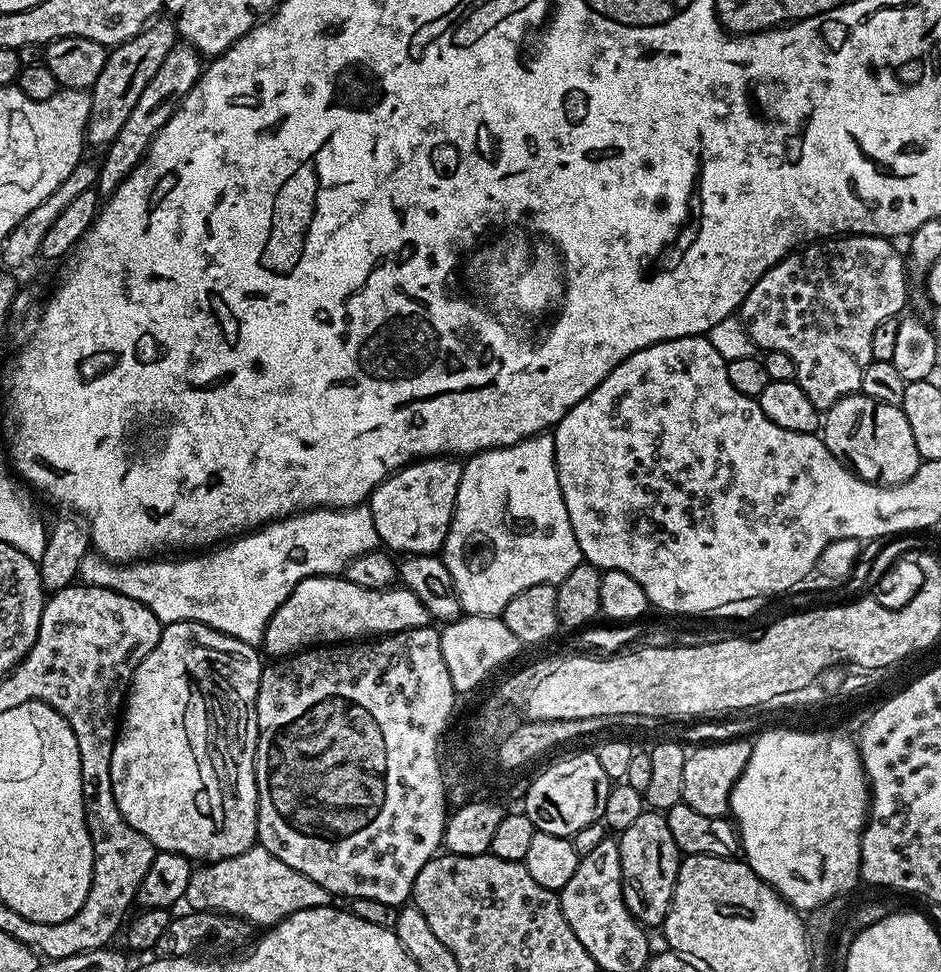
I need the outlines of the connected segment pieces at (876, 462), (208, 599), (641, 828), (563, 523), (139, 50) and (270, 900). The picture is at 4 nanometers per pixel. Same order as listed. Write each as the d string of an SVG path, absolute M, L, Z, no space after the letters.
M853 394L834 402L822 416L825 446L856 475L872 484L901 484L909 480L922 463L910 422L899 404L878 402L863 394Z
M371 507L354 508L313 508L306 512L297 512L294 516L285 516L283 520L274 520L225 543L213 556L196 554L193 560L180 560L175 564L168 558L144 558L139 562L113 562L99 554L89 554L80 563L79 579L94 588L109 588L126 594L142 602L156 617L161 625L193 620L238 638L242 642L256 646L263 641L264 631L278 606L302 582L311 576L334 576L343 573L348 563L367 552L377 551L380 539L378 530L374 530L374 514Z
M645 810L633 825L619 833L619 864L622 866L623 900L626 910L645 929L659 929L672 905L682 853L670 833L667 817L656 810Z
M554 435L531 436L508 448L477 452L467 457L463 466L442 559L454 580L461 613L500 616L514 594L522 594L522 590L539 584L560 584L582 562L578 538L574 538L574 526L570 526L570 514L566 514L566 502L558 482Z
M156 18L143 28L133 40L125 44L117 44L109 51L106 66L102 66L102 74L98 74L98 82L90 90L90 118L84 131L87 143L99 150L104 150L111 143L126 118L133 113L142 90L146 89L150 80L157 73L166 54L178 43L176 25L171 19Z
M259 844L247 848L234 858L197 865L184 895L185 905L191 911L217 911L239 916L253 925L262 925L262 928L269 928L298 910L327 907L331 900L331 893L324 887L291 869Z

